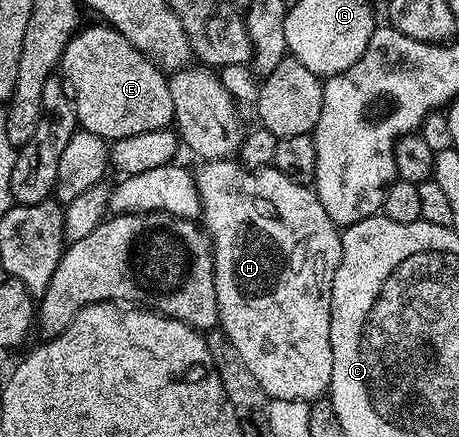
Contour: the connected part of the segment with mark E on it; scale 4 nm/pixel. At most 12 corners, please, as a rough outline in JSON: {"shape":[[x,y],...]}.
{"shape":[[108,24],[74,34],[59,67],[80,129],[166,129],[168,77]]}

